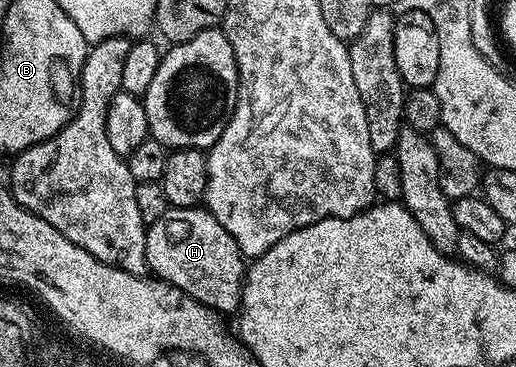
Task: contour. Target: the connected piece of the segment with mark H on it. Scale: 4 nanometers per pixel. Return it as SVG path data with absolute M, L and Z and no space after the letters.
M204 207L170 208L145 230L145 262L148 271L158 281L164 282L180 292L185 292L193 300L218 313L233 312L237 308L237 283L241 280L241 260L243 253L237 243L223 230L221 223Z

